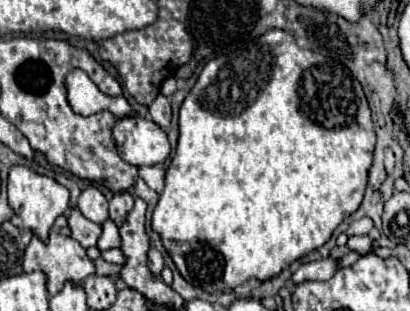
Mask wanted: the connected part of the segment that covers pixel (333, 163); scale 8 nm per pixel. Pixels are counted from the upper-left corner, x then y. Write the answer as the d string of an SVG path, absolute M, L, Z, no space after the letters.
M270 29L262 37L256 39L256 45L246 49L244 55L238 53L238 57L216 57L206 63L202 69L196 85L188 93L188 97L182 103L180 109L180 137L176 155L168 165L166 171L166 185L158 199L158 205L152 213L152 227L160 233L164 247L172 255L178 271L182 277L202 287L208 293L220 293L224 289L234 289L242 283L246 283L250 277L256 277L260 281L270 279L278 275L282 269L286 269L290 263L300 259L302 255L320 249L334 233L334 229L352 213L358 211L364 199L366 183L368 183L368 171L372 167L374 159L374 145L376 145L376 133L374 133L374 121L368 107L368 101L364 97L362 85L358 79L340 63L336 63L330 57L318 55L310 49L300 49L296 45L294 35L282 29Z

